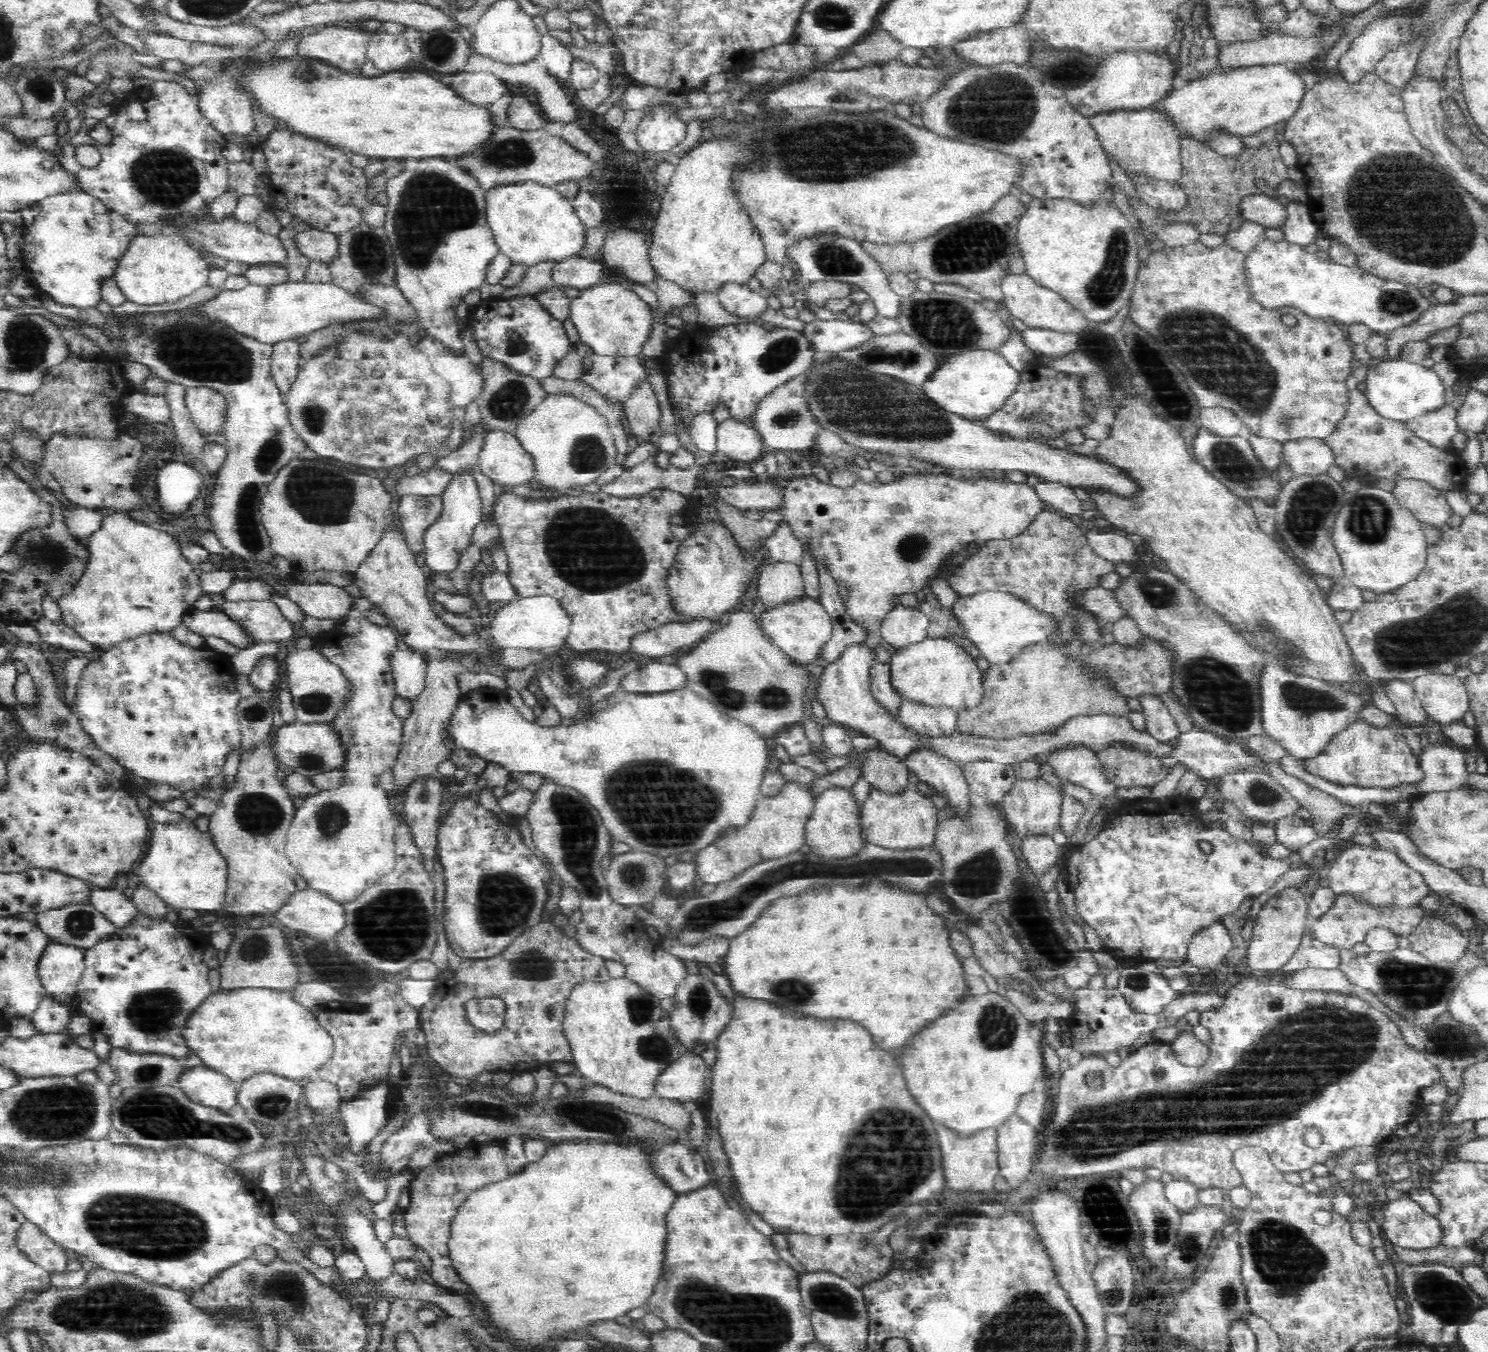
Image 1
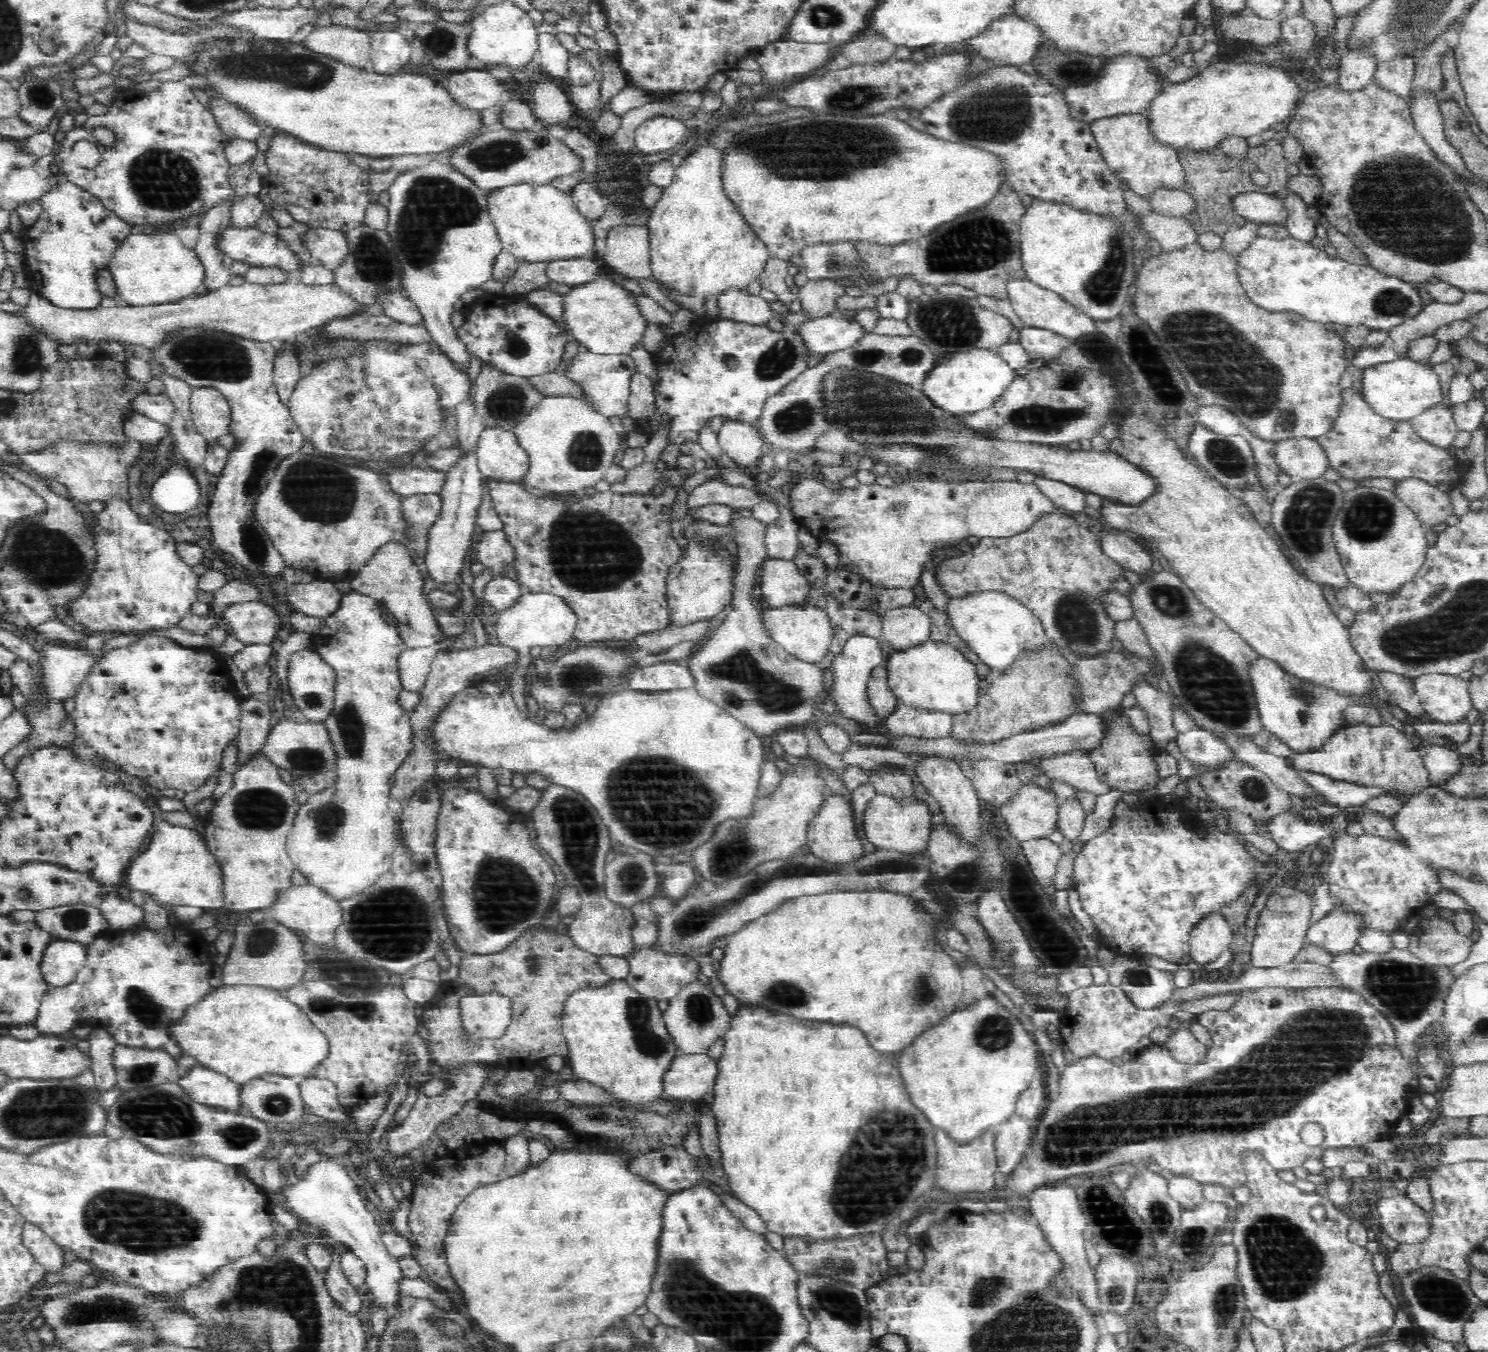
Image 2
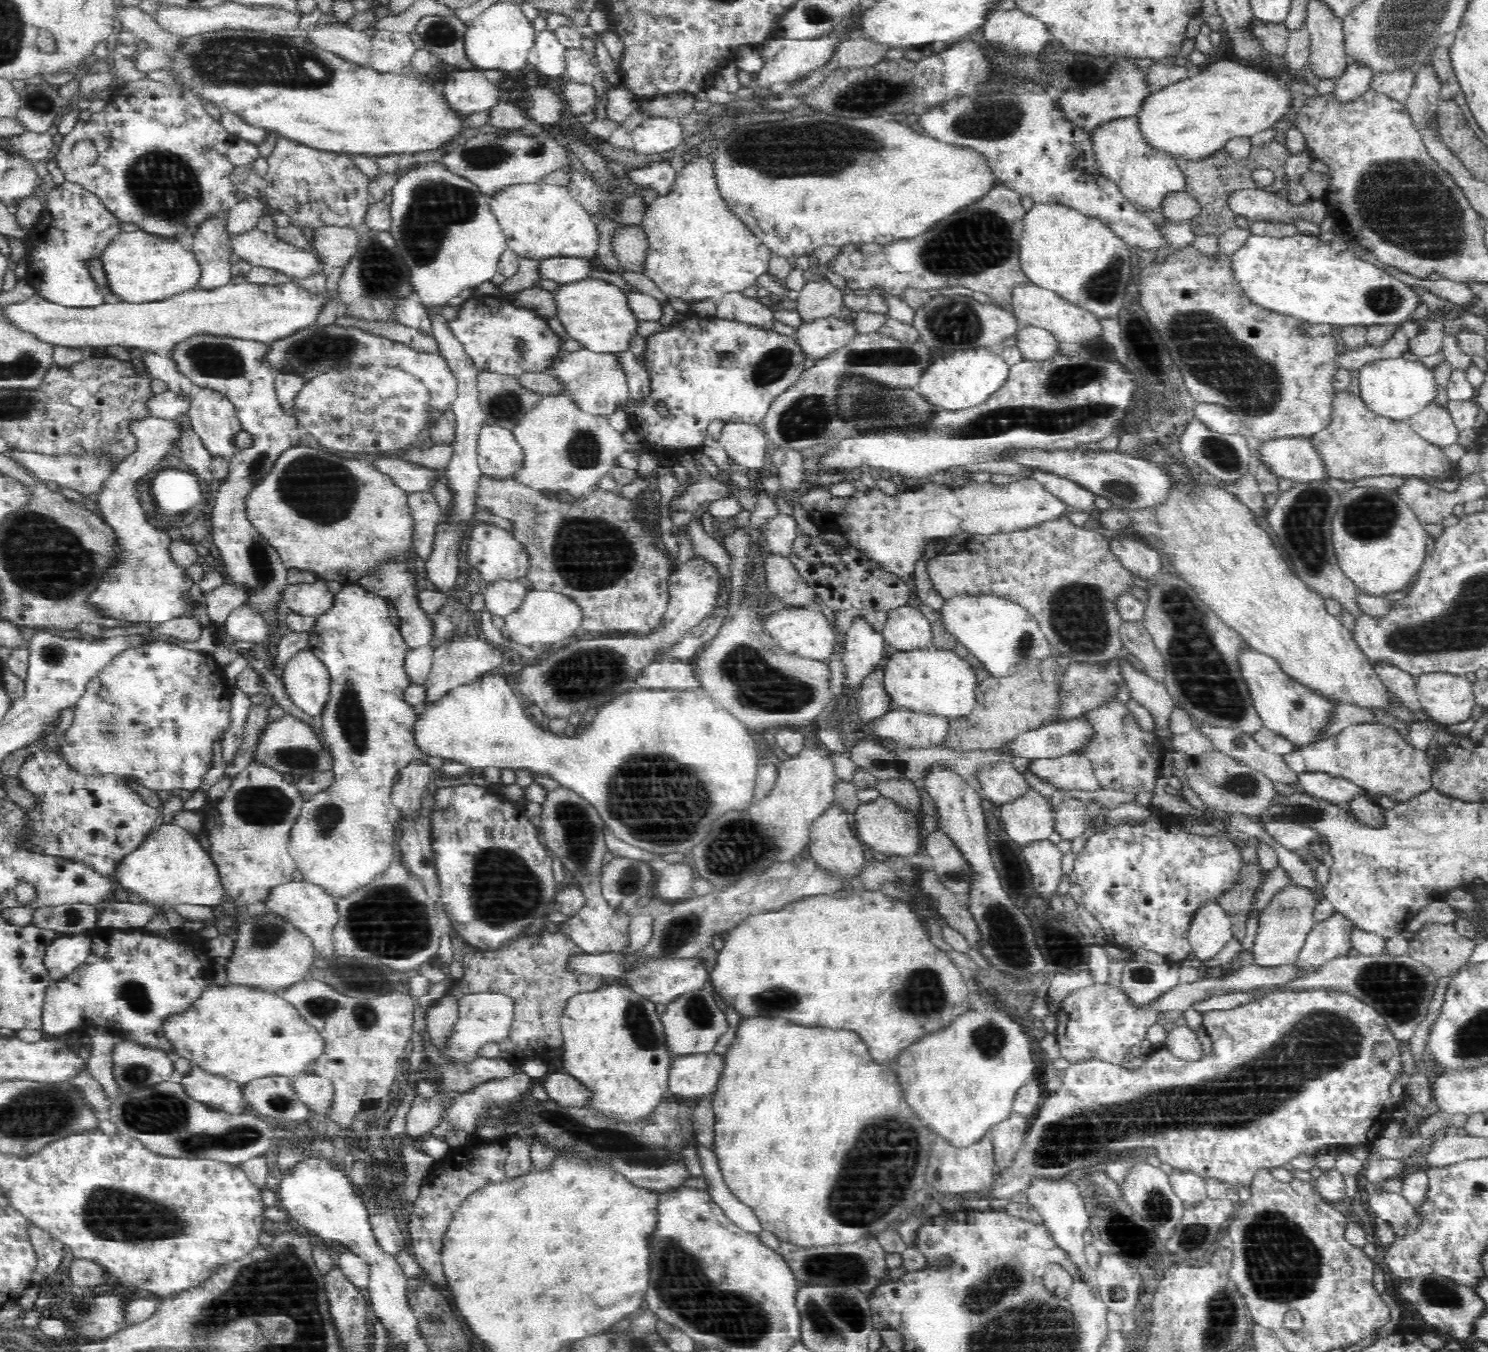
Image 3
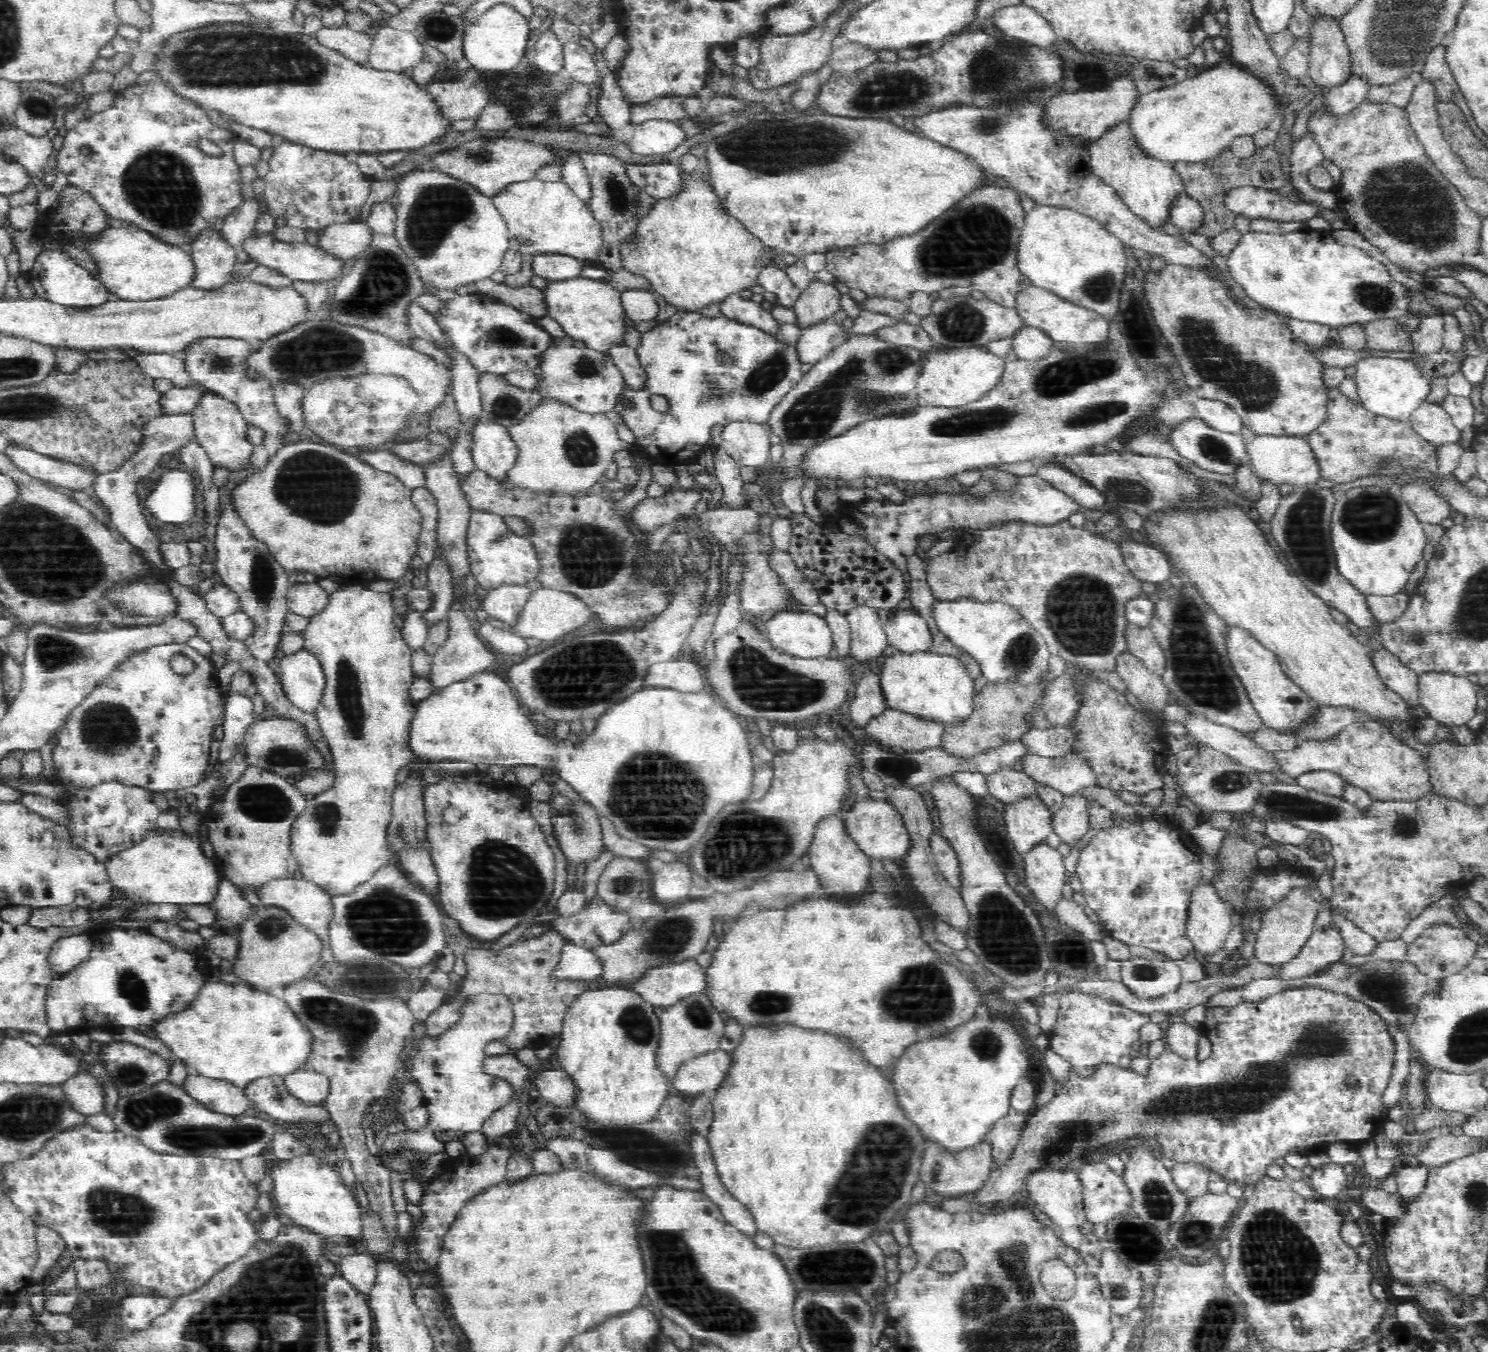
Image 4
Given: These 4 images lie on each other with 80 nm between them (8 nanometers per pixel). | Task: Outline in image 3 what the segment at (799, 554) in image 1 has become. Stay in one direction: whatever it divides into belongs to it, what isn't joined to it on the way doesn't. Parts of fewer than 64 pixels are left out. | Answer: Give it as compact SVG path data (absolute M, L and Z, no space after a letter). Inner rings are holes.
M778 513L765 524L763 531L768 552L788 557L799 533L795 516Z

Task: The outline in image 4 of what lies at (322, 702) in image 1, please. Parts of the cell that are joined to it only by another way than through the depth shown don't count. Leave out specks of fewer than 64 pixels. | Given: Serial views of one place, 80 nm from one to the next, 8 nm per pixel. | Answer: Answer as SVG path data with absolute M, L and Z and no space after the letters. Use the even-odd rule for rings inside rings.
M304 649L280 660L278 675L286 696L302 712L315 713L327 687L321 660Z

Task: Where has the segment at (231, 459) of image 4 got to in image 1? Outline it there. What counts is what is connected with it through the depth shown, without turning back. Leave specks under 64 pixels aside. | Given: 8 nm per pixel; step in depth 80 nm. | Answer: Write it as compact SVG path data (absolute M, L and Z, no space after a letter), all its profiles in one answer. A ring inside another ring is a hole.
M185 388L184 405L192 423L202 434L218 434L226 417L226 401L216 390Z

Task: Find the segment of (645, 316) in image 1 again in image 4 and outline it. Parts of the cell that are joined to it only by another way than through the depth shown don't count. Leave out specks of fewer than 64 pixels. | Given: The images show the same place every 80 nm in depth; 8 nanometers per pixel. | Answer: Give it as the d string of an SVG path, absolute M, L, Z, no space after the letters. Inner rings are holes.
M578 277L565 281L551 281L544 289L549 308L549 316L554 318L568 337L582 340L586 348L609 354L610 350L625 346L624 334L629 318L622 302L622 291L614 288L606 280Z

